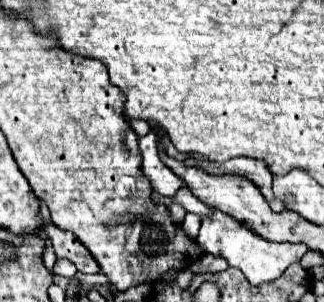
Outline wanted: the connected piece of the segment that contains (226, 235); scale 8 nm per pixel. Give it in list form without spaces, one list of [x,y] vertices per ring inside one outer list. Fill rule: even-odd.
[[[212,209],[212,215],[202,219],[200,235],[196,241],[200,247],[206,249],[206,253],[216,255],[216,257],[224,257],[232,267],[240,269],[246,275],[246,279],[250,281],[250,285],[274,281],[276,277],[282,275],[282,271],[286,267],[290,267],[292,263],[298,263],[302,259],[302,255],[308,251],[308,247],[304,243],[272,243],[272,241],[266,241],[260,235],[256,235],[252,229],[248,229],[246,225],[236,221],[234,217],[222,213],[220,209]]]

